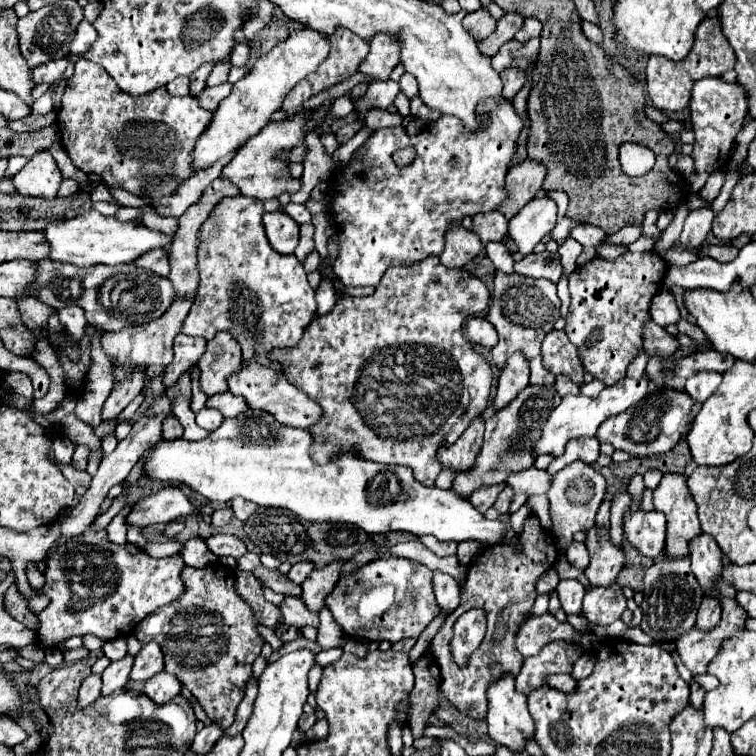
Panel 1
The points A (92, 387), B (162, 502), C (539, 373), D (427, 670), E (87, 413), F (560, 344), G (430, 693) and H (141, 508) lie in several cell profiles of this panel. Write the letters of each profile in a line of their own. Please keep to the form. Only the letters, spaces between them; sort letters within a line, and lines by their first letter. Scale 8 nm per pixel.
A E
B H
C
D G
F

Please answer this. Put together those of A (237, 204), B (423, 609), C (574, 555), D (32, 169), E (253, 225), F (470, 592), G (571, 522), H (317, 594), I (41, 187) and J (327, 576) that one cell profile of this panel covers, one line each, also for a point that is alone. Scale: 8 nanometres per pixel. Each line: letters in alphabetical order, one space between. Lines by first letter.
A E
B
C
D I
F
G
H J

